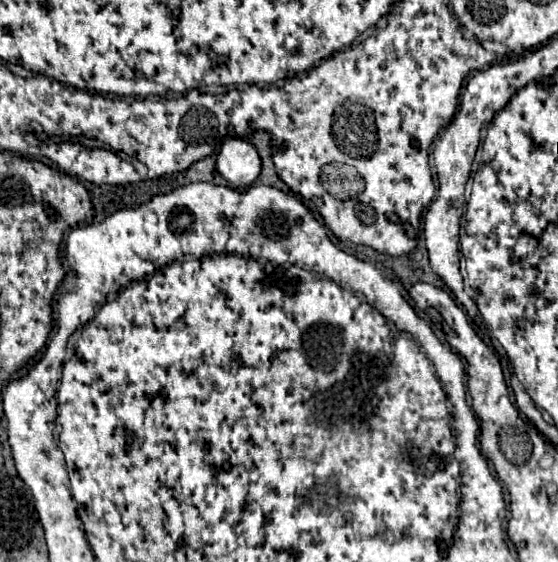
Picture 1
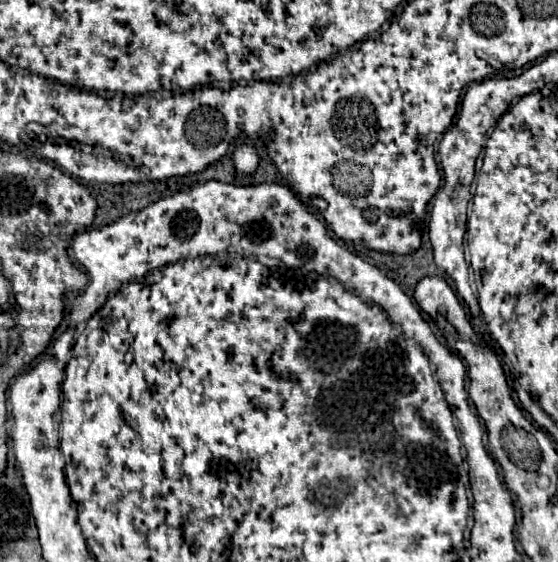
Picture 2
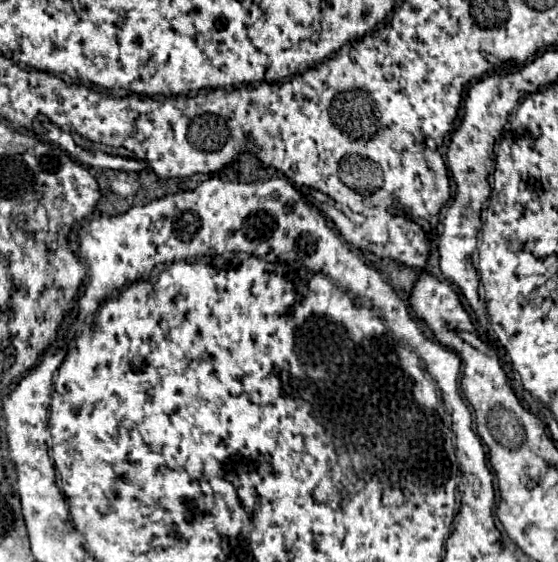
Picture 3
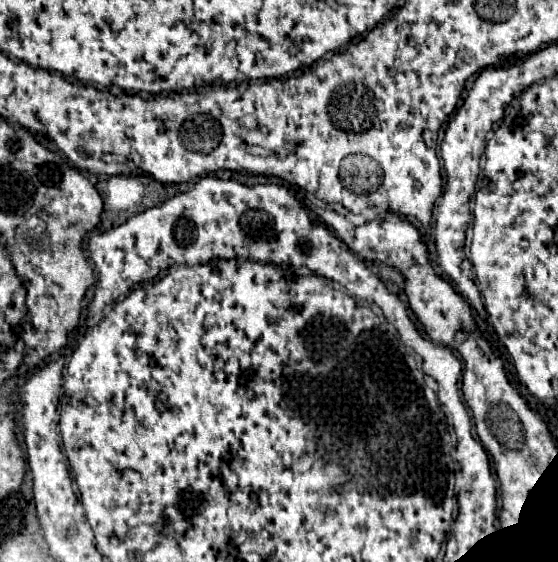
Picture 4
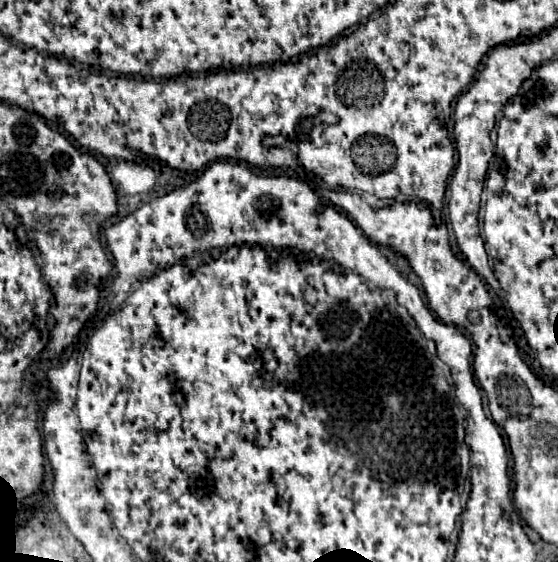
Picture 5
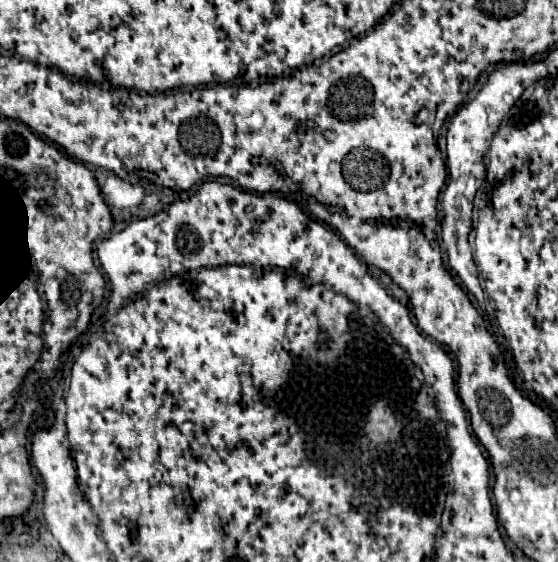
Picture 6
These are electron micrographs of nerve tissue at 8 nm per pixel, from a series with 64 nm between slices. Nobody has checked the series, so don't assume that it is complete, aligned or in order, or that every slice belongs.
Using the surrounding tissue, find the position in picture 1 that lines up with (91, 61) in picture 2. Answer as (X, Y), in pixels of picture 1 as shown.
(91, 63)

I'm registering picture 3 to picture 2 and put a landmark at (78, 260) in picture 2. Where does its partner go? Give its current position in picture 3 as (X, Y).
(72, 252)

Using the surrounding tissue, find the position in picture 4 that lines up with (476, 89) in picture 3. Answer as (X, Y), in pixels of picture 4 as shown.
(475, 84)

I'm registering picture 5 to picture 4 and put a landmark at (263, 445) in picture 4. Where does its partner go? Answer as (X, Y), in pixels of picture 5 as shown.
(278, 429)

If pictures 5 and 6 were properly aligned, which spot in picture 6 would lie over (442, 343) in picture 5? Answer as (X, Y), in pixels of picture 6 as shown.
(429, 362)

